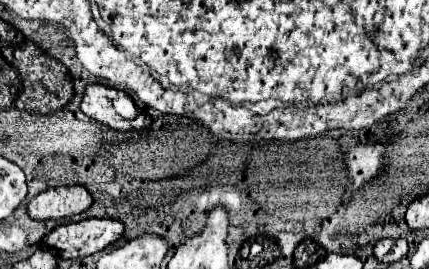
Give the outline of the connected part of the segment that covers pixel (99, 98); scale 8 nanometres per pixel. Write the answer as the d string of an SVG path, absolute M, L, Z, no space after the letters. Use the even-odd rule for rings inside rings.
M88 84L84 90L84 98L80 104L80 110L92 118L98 120L114 130L130 130L130 128L146 128L150 124L150 116L142 110L136 112L134 118L122 118L116 114L112 100L118 98L116 88L108 88L104 84Z

